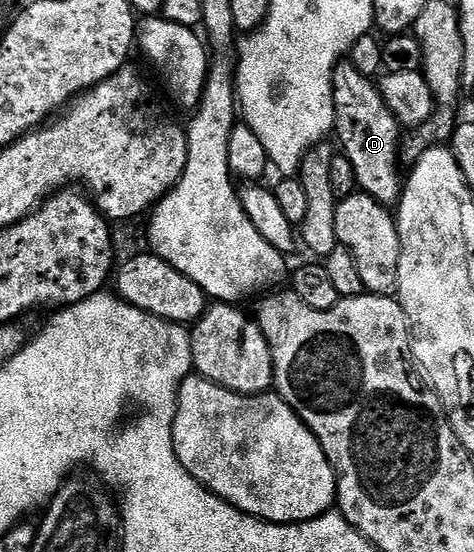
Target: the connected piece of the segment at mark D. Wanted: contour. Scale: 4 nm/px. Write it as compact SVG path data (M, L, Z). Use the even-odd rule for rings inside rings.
M349 63L335 66L333 77L333 99L335 100L334 136L343 144L342 156L349 159L355 172L355 184L381 204L391 207L403 194L404 174L399 174L401 161L401 126L393 111L386 105L372 78L361 75Z

